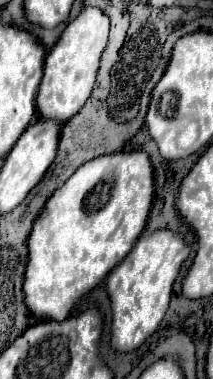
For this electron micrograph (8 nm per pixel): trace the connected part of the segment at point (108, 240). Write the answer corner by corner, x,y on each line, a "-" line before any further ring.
144,151
110,153
80,165
46,201
28,235
24,295
30,313
54,321
68,319
74,305
134,247
144,231
152,193
152,165

